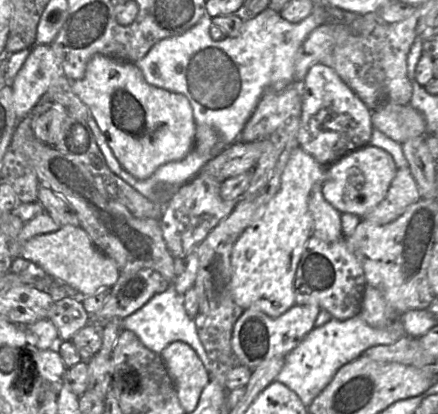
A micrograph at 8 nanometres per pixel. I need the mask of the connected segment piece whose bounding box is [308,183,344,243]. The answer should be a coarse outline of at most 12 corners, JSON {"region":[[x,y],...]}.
{"region":[[316,184],[308,206],[313,234],[325,242],[343,238],[341,213]]}

